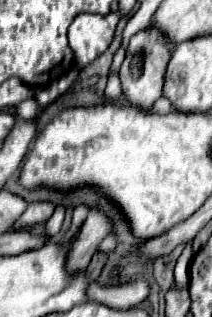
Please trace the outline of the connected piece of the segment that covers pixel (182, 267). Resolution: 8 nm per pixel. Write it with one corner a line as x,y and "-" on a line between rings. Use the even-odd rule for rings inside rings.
182,255
182,259
176,265
176,289
182,289
184,283
190,281
190,271
188,269
190,269
188,259
186,259
186,255

